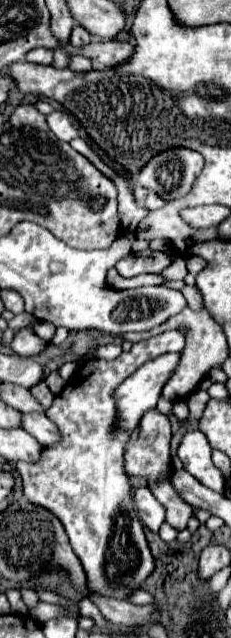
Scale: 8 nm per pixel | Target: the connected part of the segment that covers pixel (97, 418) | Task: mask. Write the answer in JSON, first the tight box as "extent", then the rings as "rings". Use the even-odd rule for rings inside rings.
{"extent":[17,331,181,599],"rings":[[[165,331],[135,343],[129,353],[121,353],[115,361],[81,365],[69,385],[65,385],[65,391],[55,395],[47,409],[47,417],[57,425],[61,439],[53,445],[43,445],[37,461],[17,461],[25,497],[61,519],[73,551],[81,559],[87,587],[93,595],[127,599],[155,571],[155,559],[131,499],[129,477],[123,473],[123,447],[129,433],[113,435],[115,407],[111,395],[135,369],[171,349],[181,351],[177,331]],[[83,369],[89,371],[83,373]]]}

